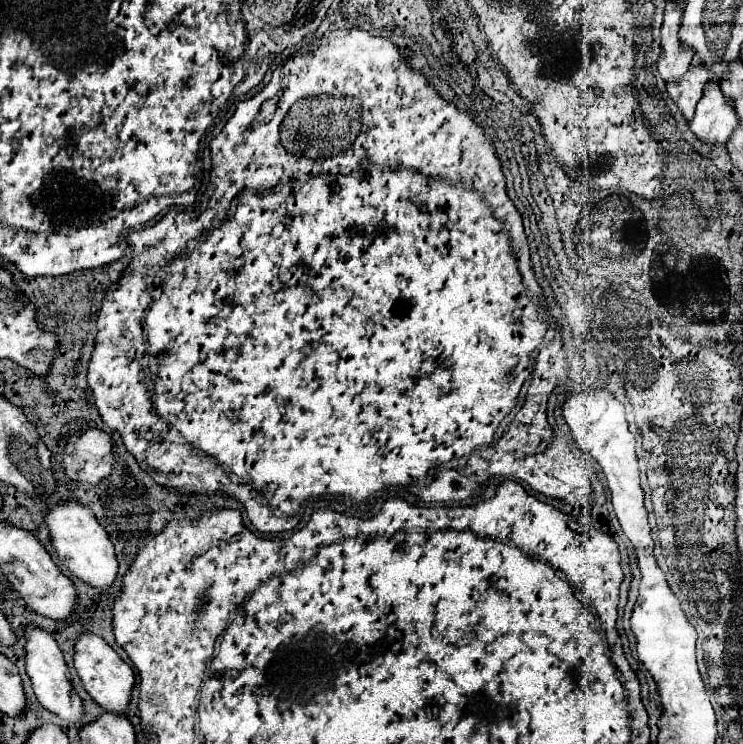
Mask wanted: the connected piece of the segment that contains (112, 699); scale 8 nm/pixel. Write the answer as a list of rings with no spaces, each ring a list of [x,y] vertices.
[[[83,633],[75,645],[75,669],[83,681],[85,691],[91,695],[95,703],[99,703],[107,713],[113,715],[129,715],[131,689],[135,685],[133,669],[105,643],[103,637],[93,633]]]

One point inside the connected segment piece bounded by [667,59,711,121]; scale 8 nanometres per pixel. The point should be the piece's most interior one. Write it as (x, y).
(687, 90)

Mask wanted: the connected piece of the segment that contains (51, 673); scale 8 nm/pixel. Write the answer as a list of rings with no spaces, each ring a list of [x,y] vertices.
[[[29,627],[27,629],[27,657],[25,657],[25,667],[27,667],[27,675],[31,677],[33,683],[33,691],[39,699],[39,703],[59,715],[61,719],[65,719],[67,723],[79,723],[81,717],[85,715],[83,711],[83,701],[77,695],[77,691],[73,691],[71,685],[71,671],[67,667],[67,663],[63,661],[63,653],[57,645],[57,641],[51,637],[51,633],[37,629],[37,627]]]

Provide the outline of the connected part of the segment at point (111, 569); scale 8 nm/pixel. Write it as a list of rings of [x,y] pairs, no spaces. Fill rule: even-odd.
[[[67,501],[67,503],[59,503],[55,505],[49,513],[47,513],[47,525],[51,531],[51,541],[53,547],[61,559],[61,563],[75,575],[79,577],[83,583],[97,587],[97,589],[107,589],[119,571],[119,561],[115,557],[115,549],[113,543],[109,541],[107,531],[95,521],[93,513],[89,507],[83,507],[77,501]]]

